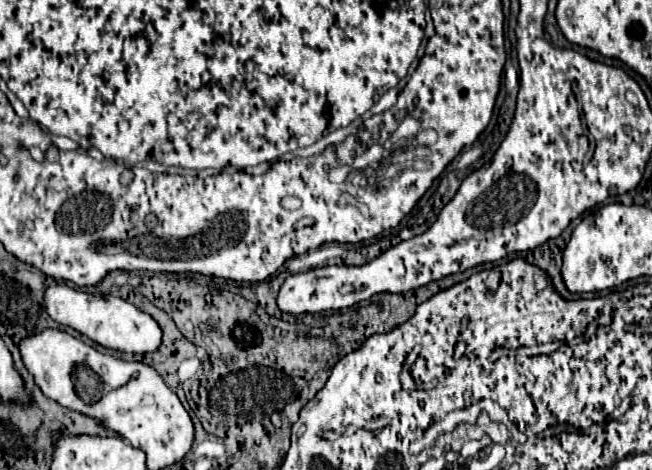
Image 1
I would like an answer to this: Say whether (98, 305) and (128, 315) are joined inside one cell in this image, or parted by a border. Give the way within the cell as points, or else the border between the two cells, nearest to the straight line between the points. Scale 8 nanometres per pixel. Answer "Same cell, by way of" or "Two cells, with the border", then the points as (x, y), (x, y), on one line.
Same cell, by way of (113, 309)

